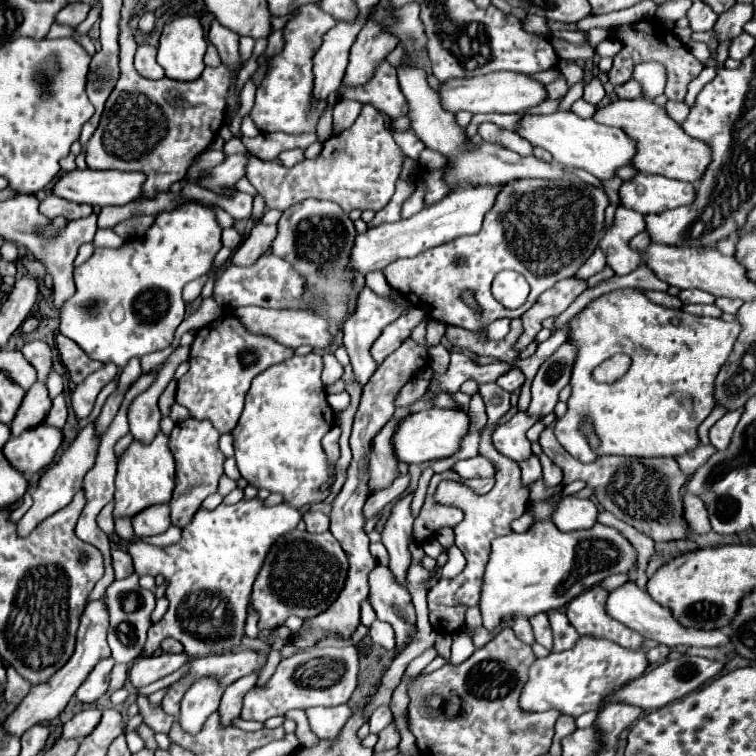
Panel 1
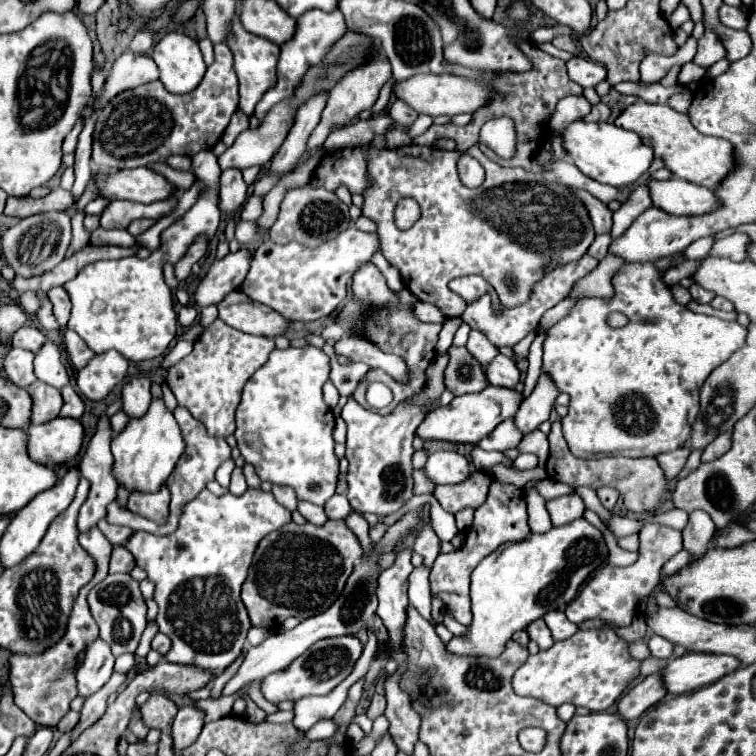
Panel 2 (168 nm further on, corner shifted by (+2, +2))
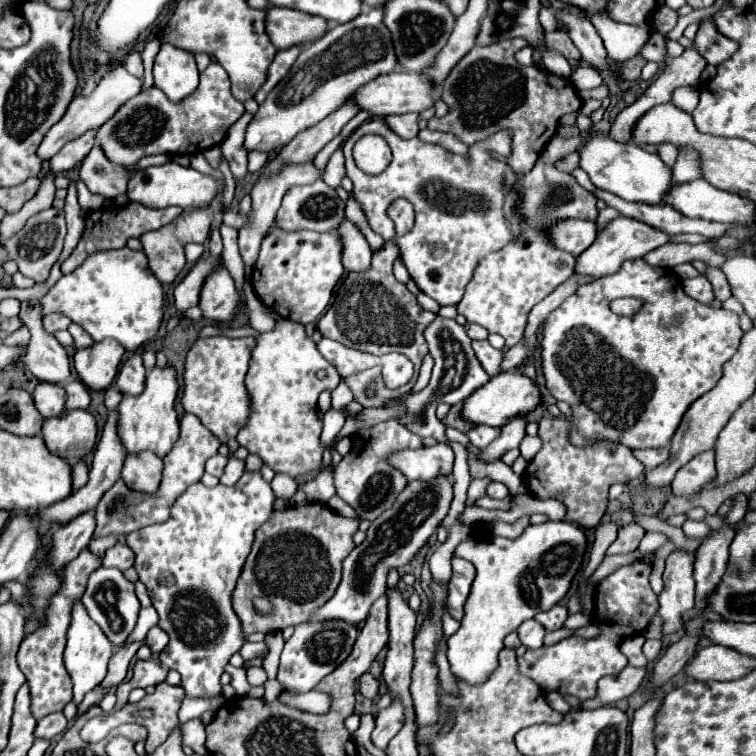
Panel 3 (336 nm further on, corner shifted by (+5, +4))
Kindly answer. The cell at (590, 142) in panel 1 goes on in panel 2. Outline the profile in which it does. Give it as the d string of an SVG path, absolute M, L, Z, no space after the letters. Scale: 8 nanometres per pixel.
M572 121L562 131L562 145L568 157L574 161L580 171L598 183L606 183L612 187L634 183L642 173L648 171L654 155L652 147L644 145L642 139L634 131L624 131L614 123L592 123L592 121Z

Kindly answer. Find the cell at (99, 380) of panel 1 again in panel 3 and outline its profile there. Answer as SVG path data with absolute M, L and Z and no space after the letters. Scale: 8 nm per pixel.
M105 339L101 343L93 343L89 349L77 349L73 361L83 383L89 389L99 391L113 383L123 353L125 349L117 341Z

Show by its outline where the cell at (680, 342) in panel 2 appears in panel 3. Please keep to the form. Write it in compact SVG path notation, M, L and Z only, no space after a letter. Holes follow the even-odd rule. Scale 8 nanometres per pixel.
M633 259L633 261L625 261L621 265L621 269L613 275L605 275L601 279L595 279L591 283L581 285L573 295L569 295L545 321L543 325L543 339L541 339L541 355L543 355L543 373L547 379L547 389L551 391L551 395L557 401L567 401L573 409L573 417L571 417L571 441L575 445L589 445L593 439L609 439L609 441L619 441L623 445L627 445L629 449L643 449L643 447L667 447L677 425L681 423L683 413L689 409L689 405L693 401L697 401L703 393L707 393L709 389L713 389L713 385L721 379L721 371L723 371L723 363L729 361L737 347L739 341L743 337L743 331L739 327L739 315L733 311L725 311L723 307L715 309L711 305L703 305L699 301L693 301L691 297L685 295L683 287L681 287L681 279L673 269L661 269L661 267L651 267L649 263L645 263L643 259ZM619 297L637 297L643 299L645 305L641 307L641 311L637 311L631 317L619 317L609 309L609 303L613 299Z

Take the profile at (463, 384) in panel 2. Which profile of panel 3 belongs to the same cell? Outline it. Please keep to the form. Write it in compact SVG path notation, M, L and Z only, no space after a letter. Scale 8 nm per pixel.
M437 315L433 319L433 323L429 323L425 329L425 341L427 341L429 353L435 361L429 385L419 393L407 393L393 401L385 401L385 407L395 407L395 405L403 403L407 409L401 417L397 417L399 423L403 423L411 433L415 433L419 437L435 437L439 443L441 441L447 443L445 425L436 416L437 405L449 403L453 406L463 403L475 389L485 385L491 377L485 373L485 369L477 361L477 357L471 349L471 339L465 333L465 327L459 325L455 319L445 319L445 317Z

